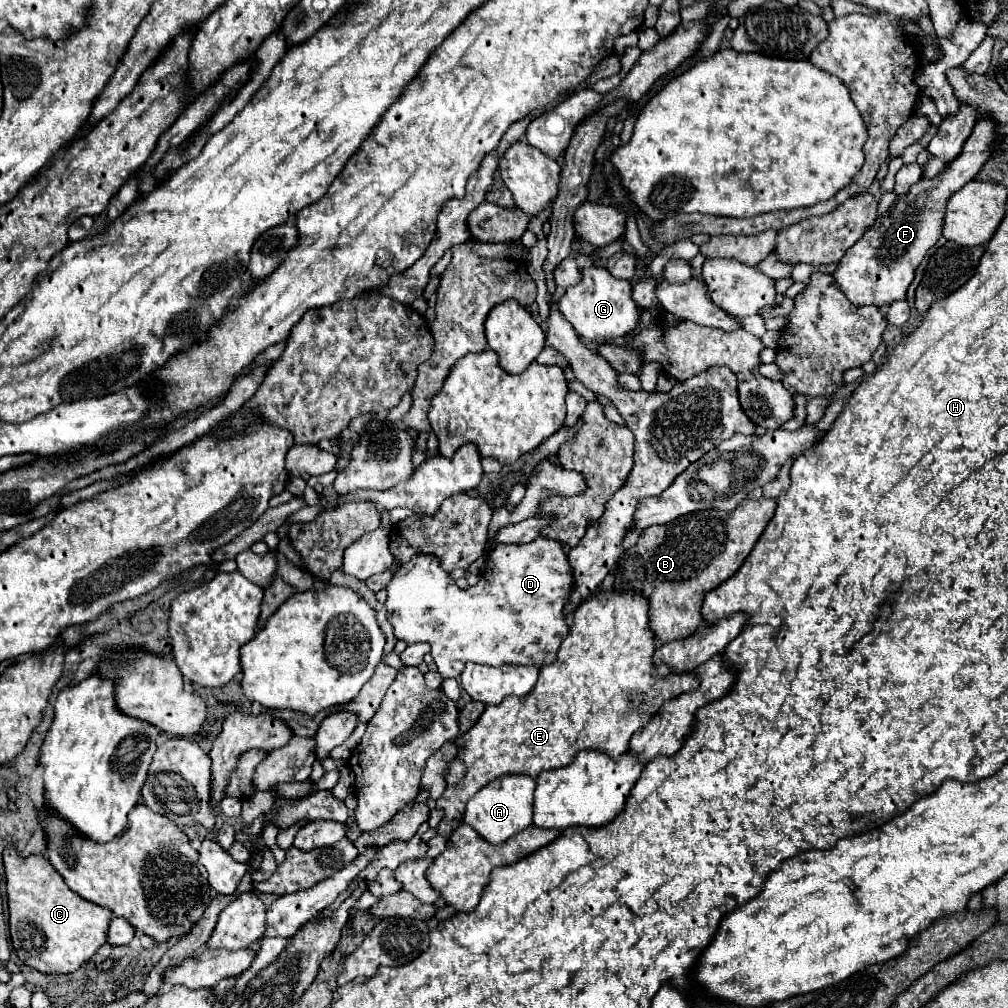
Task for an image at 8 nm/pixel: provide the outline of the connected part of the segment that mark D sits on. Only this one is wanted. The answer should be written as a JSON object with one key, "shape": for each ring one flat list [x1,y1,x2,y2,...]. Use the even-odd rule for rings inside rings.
{"shape":[[538,536,528,544,496,546,488,554,486,566,480,572,480,582,466,590,460,590,450,578,450,574,440,568,438,558,434,558,432,554,418,554,394,572,392,580,386,586,388,598,384,606,388,612,388,620,394,626,396,638,404,640,406,644,428,642,432,648,432,658,438,666,438,674,446,680,458,678,466,662,486,666,542,666,544,662,552,662,556,658,558,646,562,644,562,638,568,634,568,624,562,614,562,608,570,598,572,582,572,568,566,560,566,554,562,552,562,546,550,538],[456,592,462,592,462,604,454,602]]}

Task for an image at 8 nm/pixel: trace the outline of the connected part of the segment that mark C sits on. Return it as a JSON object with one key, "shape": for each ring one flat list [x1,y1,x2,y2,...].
{"shape":[[8,846,4,850,4,866,6,866,10,936,12,936,12,946,18,958,26,966,44,974,70,974,78,970,106,942,106,930,112,918,110,910,98,904,92,904,88,900,82,900,78,894,74,894,66,886,66,882,62,882,62,876,50,866,50,862,44,856,32,854,28,858,22,858,14,850,14,846]]}

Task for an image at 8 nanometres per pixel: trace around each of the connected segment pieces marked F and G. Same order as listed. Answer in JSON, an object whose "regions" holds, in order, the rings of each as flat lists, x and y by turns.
{"regions":[[[982,116,976,126,972,128,970,138,964,142,962,152,958,154,958,158,954,162,950,162,938,176,934,178,920,178,906,194,898,196,894,200,894,204,888,208,888,212,884,212,882,216,876,218,876,222,866,230,866,234,850,248,846,250,846,254,840,258,838,262,838,270,834,272,836,284,838,288,844,292,844,296,856,304,856,306,884,306,884,304,892,304,896,300,904,300,906,298,906,290,914,278,914,272,918,268,918,264,922,262,924,254,938,242,938,238,942,236,942,222,944,222,944,214,946,214,946,202,948,198,958,192,964,184,968,184,970,180,976,178,976,174,982,170,984,162,990,158,992,154,992,144,996,142,996,136,1000,134,998,124,990,118,990,116]],[[596,264,582,268,580,282,566,290,558,302,558,310,574,326,578,336,592,344,600,344,602,340,614,336,626,336,630,330,634,330,640,318,640,310,632,300,632,284,628,280,614,278,604,266]]]}

